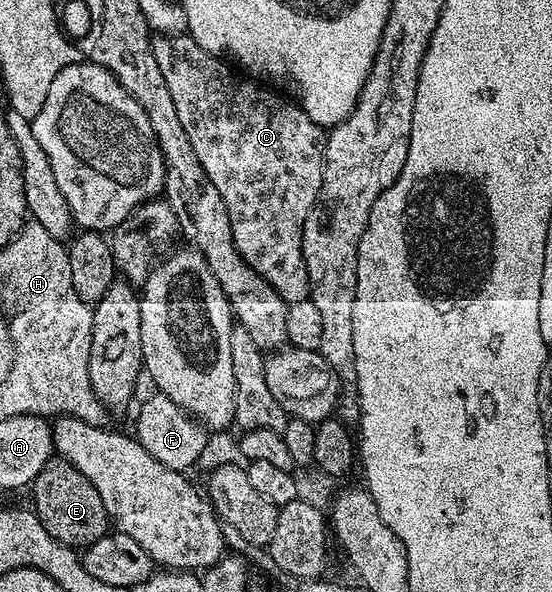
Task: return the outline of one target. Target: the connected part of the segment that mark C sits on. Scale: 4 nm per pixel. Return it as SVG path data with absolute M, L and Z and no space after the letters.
M159 35L151 46L157 67L161 67L161 75L165 75L169 86L173 107L177 107L177 119L185 127L205 175L213 179L213 187L225 199L237 251L288 303L308 300L311 288L309 271L305 271L303 228L321 187L324 130L294 100L286 101L271 90L274 88L264 87L258 80L236 71L224 58L205 51L190 35Z

